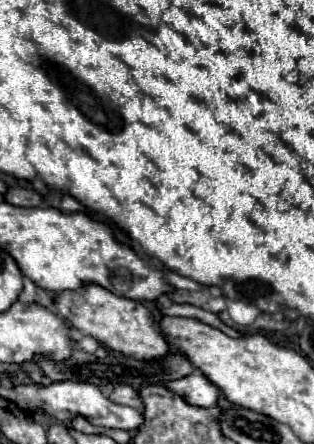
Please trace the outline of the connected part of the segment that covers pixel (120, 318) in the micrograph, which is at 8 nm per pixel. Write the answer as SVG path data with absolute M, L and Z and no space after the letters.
M86 284L78 290L60 292L54 308L68 324L72 324L82 334L92 336L100 344L108 346L110 350L126 354L130 358L138 358L138 360L162 358L162 354L166 354L166 350L168 350L166 340L154 328L154 320L142 302L116 296L108 290L104 290L102 286Z

